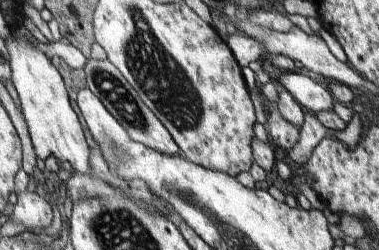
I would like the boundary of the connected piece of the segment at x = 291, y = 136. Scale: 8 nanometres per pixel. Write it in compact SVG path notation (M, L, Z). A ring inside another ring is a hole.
M264 100L263 104L267 106L267 112L269 112L267 116L269 123L267 128L269 129L267 129L267 132L269 131L269 134L271 134L273 144L289 154L289 151L299 140L300 128L283 118L283 115L278 111L277 103Z

